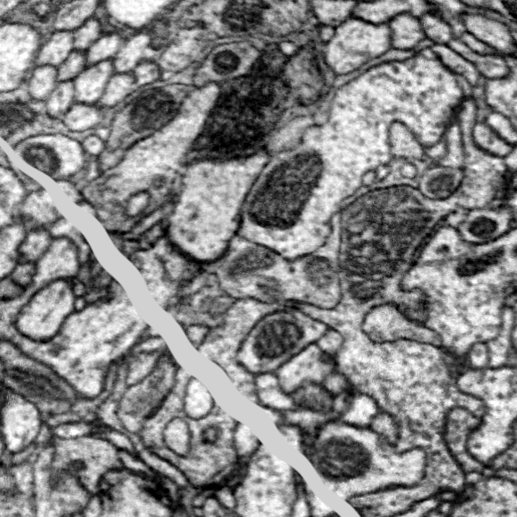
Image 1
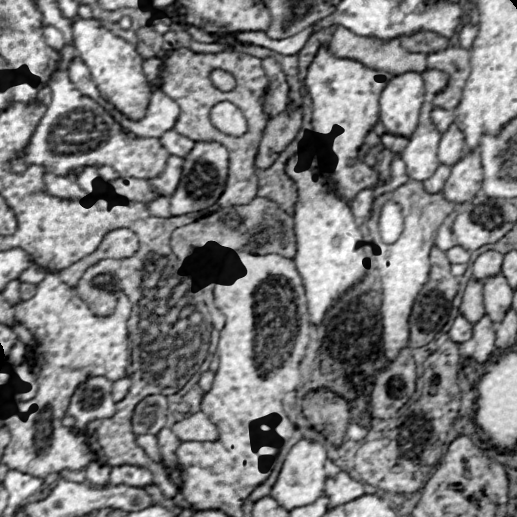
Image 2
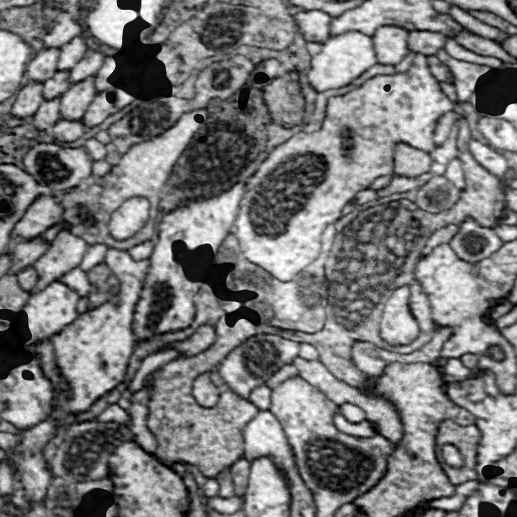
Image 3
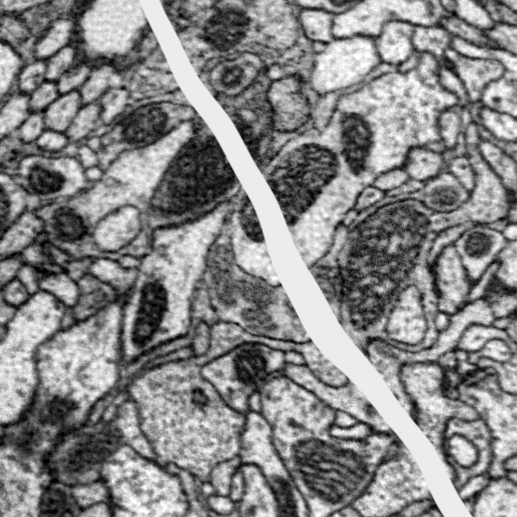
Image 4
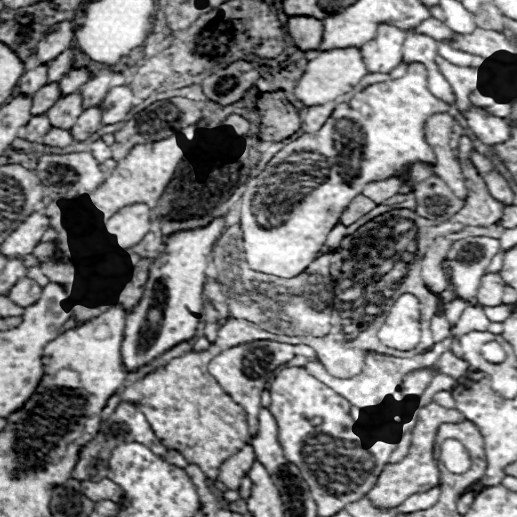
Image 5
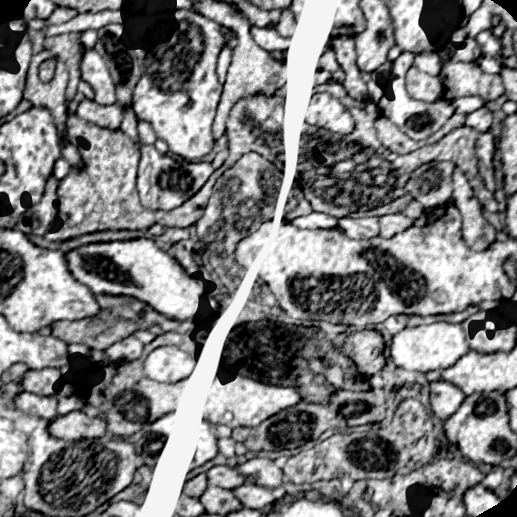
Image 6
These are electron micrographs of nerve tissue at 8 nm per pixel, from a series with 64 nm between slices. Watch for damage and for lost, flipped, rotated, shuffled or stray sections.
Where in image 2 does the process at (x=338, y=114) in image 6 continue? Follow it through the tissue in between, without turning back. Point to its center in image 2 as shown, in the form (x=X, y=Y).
(x=73, y=343)

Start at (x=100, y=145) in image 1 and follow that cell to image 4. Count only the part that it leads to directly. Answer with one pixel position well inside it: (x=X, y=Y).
(x=89, y=159)

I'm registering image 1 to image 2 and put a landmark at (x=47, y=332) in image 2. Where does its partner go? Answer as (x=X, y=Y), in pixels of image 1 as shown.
(x=487, y=306)

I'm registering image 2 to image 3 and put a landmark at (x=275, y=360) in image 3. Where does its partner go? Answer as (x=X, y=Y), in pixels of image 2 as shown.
(x=188, y=184)

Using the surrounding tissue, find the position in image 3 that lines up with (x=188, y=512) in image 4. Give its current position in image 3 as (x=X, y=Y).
(x=194, y=508)

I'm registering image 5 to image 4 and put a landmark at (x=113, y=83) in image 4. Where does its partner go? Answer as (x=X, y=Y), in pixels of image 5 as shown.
(x=121, y=78)

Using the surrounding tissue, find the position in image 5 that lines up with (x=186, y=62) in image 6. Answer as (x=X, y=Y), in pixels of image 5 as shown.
(x=341, y=445)

